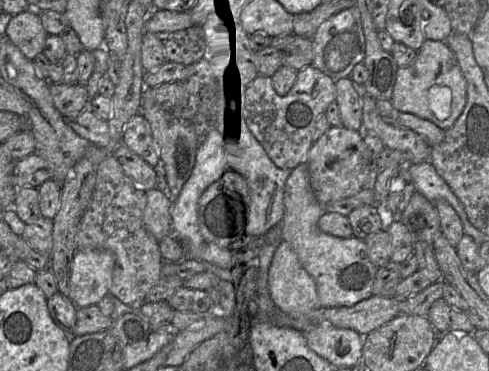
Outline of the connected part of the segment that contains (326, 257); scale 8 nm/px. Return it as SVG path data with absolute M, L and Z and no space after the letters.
M308 162L294 167L286 183L284 206L282 239L292 245L303 267L314 278L320 306L351 307L371 297L378 267L371 262L363 239L354 236L340 238L319 229L318 221L325 213L326 206L315 194Z

